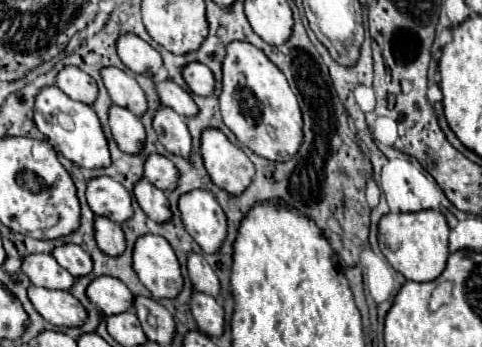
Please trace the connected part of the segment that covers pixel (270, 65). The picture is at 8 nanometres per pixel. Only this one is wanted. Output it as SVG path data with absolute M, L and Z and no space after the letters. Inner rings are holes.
M231 41L223 57L223 91L219 95L221 115L235 137L259 157L271 161L291 159L303 141L303 119L297 97L285 75L269 57L247 41Z

